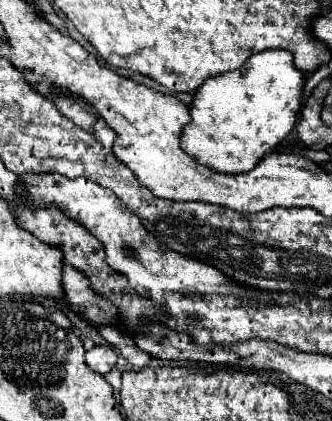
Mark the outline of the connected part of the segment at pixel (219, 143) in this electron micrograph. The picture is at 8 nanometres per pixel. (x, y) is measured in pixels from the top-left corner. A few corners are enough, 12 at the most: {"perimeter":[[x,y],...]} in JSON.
{"perimeter":[[265,50],[197,88],[181,148],[243,174],[297,122],[305,74]]}

